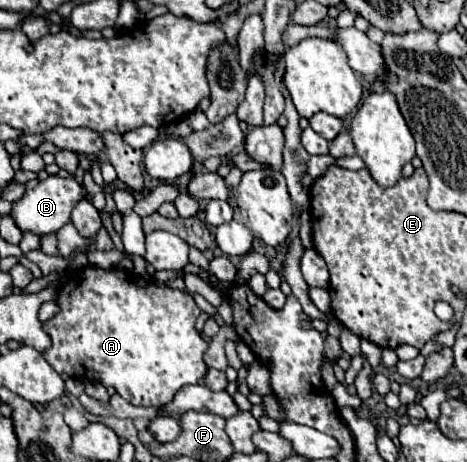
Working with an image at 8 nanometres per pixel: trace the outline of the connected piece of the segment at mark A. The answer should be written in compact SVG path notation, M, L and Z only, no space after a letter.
M86 265L82 267L74 277L66 279L60 289L58 289L58 297L56 297L56 305L60 307L58 315L54 315L50 321L44 323L44 331L50 335L52 339L52 347L46 349L42 353L42 357L58 371L58 373L68 373L70 377L76 377L76 379L88 379L88 381L102 381L104 387L114 387L118 391L118 395L122 399L126 399L128 403L132 405L140 405L140 407L160 407L160 405L166 405L172 401L172 397L176 395L178 389L182 389L184 385L190 385L190 383L200 383L202 377L206 375L206 363L204 363L204 351L208 349L208 343L202 339L202 335L196 331L194 323L196 323L196 317L202 313L198 309L198 305L194 303L194 297L186 291L180 291L180 289L160 289L158 285L154 283L148 283L146 279L142 277L136 277L124 269L100 269L100 267L92 267L92 265Z

